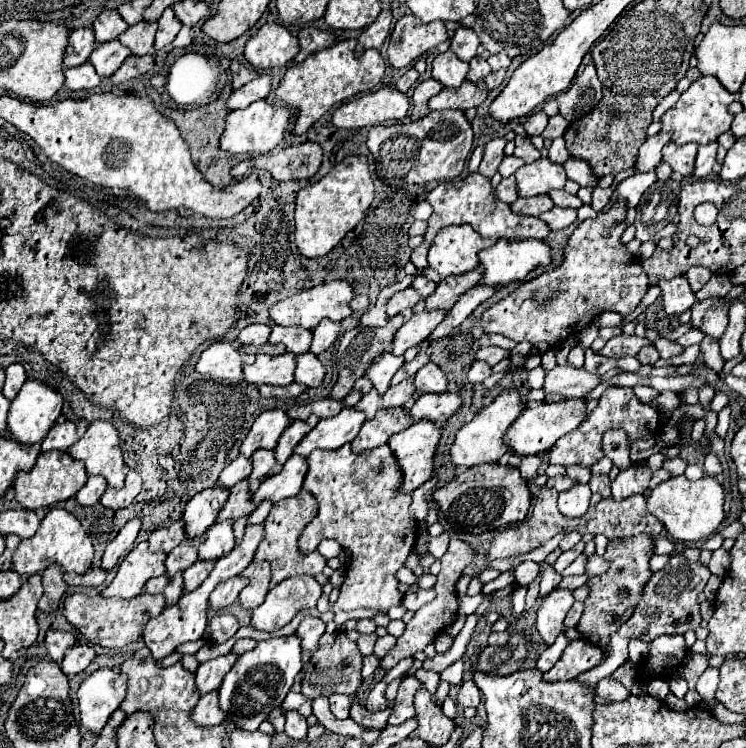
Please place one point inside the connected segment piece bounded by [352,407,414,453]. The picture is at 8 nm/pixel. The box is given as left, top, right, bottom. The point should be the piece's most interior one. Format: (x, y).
(377, 431)

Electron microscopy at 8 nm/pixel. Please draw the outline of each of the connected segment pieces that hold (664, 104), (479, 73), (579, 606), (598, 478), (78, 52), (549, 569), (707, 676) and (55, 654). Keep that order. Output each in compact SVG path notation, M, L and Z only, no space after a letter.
M674 90L666 97L664 97L661 102L657 105L655 110L652 113L652 121L660 120L661 116L668 110L676 101L679 99L681 93L677 90Z
M482 57L470 59L470 71L468 71L468 77L466 77L468 81L476 83L476 81L484 79L488 73L490 73L490 65L488 65L486 59L482 59Z
M574 603L574 605L570 607L570 611L568 611L568 615L566 615L564 627L566 627L566 629L568 629L568 627L576 627L582 611L584 611L584 603Z
M594 475L588 485L590 485L592 493L600 493L602 497L610 497L610 479L608 479L608 475Z
M76 29L68 37L68 47L64 53L64 65L66 67L78 67L84 65L94 51L94 31L88 29Z
M542 563L540 569L542 569L542 573L540 573L540 595L546 595L560 583L562 575L548 563Z
M708 667L708 669L702 673L702 677L698 679L696 691L698 691L698 695L702 697L702 701L708 703L708 701L714 699L716 689L718 689L718 669Z
M48 631L46 633L46 639L44 639L46 653L56 663L60 663L64 659L64 651L68 647L72 647L74 643L76 643L76 637L72 633L66 633L66 631Z

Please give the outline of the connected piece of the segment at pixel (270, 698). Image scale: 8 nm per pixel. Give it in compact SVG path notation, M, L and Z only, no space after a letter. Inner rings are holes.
M296 635L258 641L258 645L252 651L240 655L234 667L226 673L218 689L220 709L238 729L256 731L258 725L268 717L268 713L274 711L284 701L300 669L302 669L300 639Z

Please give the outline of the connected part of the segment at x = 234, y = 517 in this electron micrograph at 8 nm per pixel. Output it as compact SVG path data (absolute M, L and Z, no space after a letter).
M240 481L238 485L234 485L234 489L230 489L230 497L222 511L218 513L216 521L238 521L240 517L250 515L254 509L256 505L250 501L248 481Z

